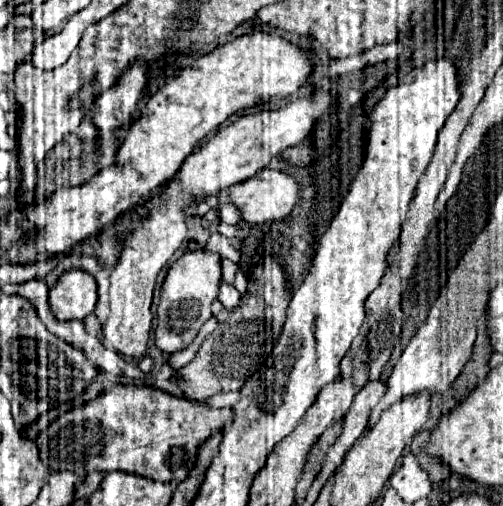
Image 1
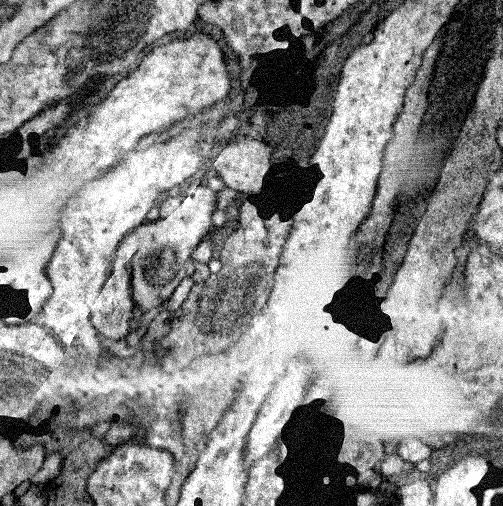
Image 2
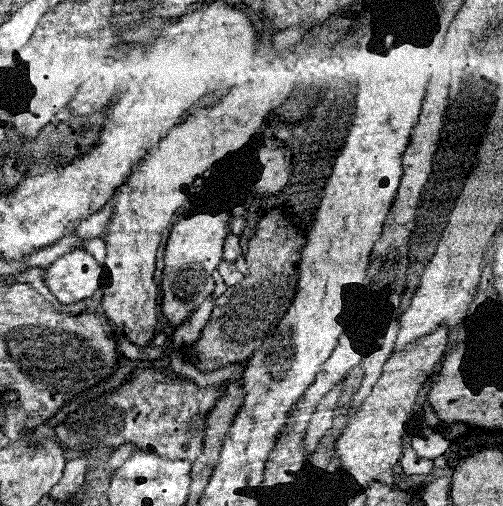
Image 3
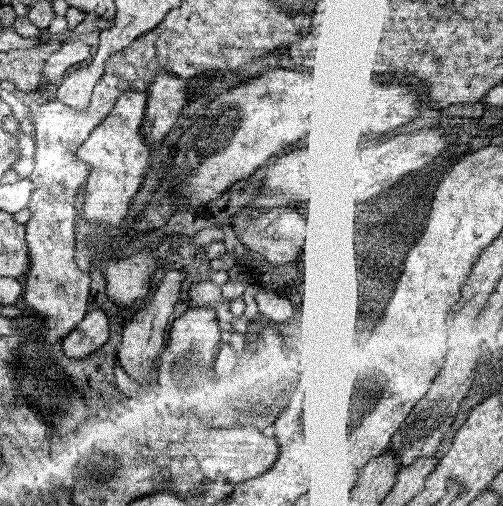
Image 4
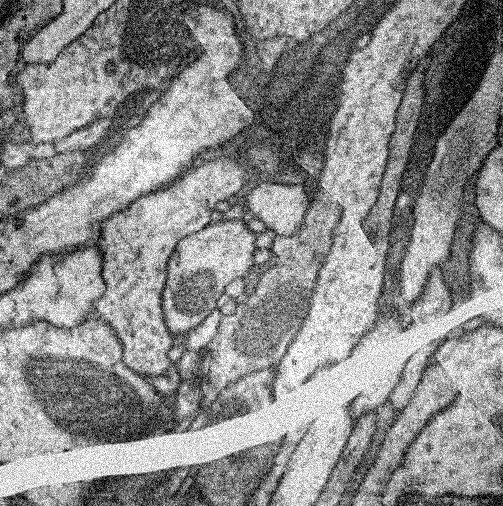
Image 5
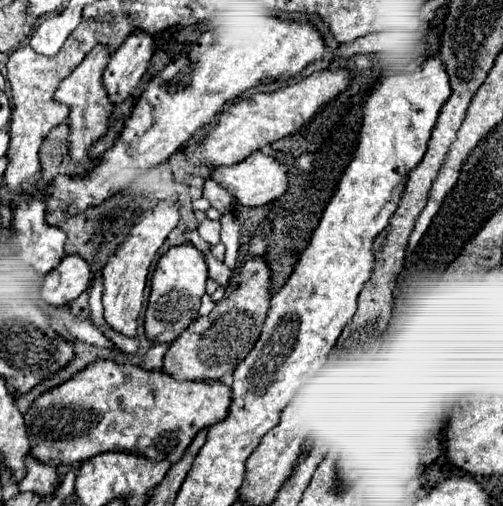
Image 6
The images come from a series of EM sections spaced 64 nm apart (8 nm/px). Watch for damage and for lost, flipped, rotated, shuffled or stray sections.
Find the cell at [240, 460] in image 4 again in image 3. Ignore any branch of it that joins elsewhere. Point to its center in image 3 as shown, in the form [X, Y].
[167, 415]

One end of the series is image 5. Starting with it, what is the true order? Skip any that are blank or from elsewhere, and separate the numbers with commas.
5, 2, 3, 1, 6, 4

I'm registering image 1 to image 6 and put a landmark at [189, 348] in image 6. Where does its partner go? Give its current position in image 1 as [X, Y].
[198, 362]

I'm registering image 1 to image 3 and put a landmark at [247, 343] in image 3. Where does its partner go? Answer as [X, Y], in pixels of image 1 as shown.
[238, 376]

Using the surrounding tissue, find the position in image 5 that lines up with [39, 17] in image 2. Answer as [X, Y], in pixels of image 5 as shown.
[80, 19]

